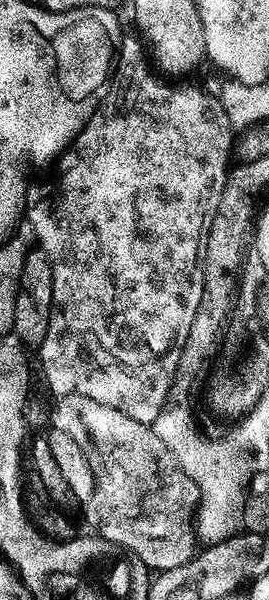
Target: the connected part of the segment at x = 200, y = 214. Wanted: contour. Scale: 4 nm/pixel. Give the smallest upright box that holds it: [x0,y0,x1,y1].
[24,42,228,424]

